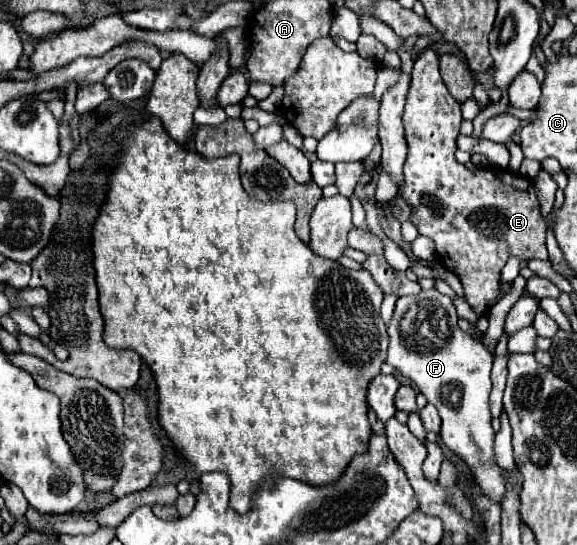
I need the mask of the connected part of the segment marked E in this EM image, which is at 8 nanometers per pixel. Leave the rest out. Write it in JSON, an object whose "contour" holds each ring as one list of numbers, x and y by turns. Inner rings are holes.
{"contour":[[431,49,423,51,415,59,403,113,409,153,403,169,405,185,401,197,413,207,411,221,419,233,435,241,439,263,461,279,467,303,483,315,499,295,499,273,509,255,547,259,547,225,539,211,533,181,495,169,471,173,455,159,461,121,459,101,449,93,439,75,437,53]]}

